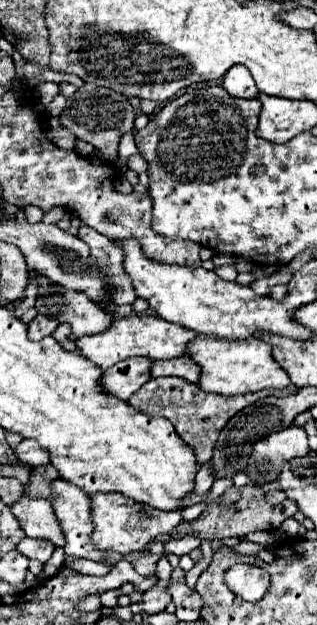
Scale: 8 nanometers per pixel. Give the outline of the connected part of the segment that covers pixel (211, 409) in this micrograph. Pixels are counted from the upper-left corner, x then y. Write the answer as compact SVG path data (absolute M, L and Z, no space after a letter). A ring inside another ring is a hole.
M158 377L158 379L150 379L148 383L144 383L130 399L128 403L140 411L144 411L146 415L160 415L172 421L176 433L196 451L196 459L200 465L204 465L206 461L212 459L212 447L216 445L218 433L222 431L222 427L228 423L228 419L232 415L236 415L240 409L252 405L254 401L263 399L268 396L286 397L296 393L298 387L290 385L283 390L263 389L258 392L248 393L245 395L234 395L234 397L226 397L226 395L216 395L216 393L206 393L202 391L198 385L192 385L184 379L176 379L176 377Z

